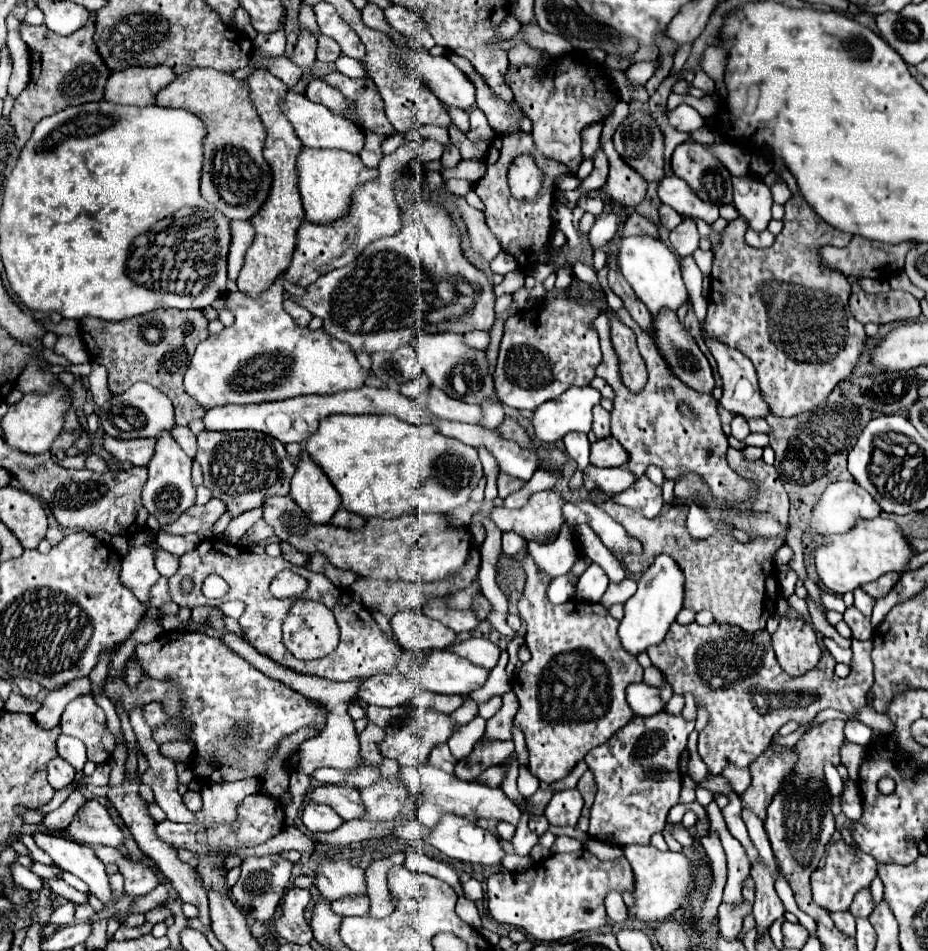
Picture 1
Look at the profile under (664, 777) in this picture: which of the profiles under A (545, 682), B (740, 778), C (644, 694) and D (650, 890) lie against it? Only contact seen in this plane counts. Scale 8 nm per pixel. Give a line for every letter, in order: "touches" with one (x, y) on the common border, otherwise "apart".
A: touches (609, 737)
B: apart
C: touches (647, 717)
D: touches (635, 844)

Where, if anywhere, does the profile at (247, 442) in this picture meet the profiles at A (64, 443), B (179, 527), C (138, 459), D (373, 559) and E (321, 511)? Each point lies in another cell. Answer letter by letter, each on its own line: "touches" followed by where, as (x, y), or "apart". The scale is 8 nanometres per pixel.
A: apart
B: touches (222, 501)
C: apart
D: touches (272, 496)
E: touches (290, 480)

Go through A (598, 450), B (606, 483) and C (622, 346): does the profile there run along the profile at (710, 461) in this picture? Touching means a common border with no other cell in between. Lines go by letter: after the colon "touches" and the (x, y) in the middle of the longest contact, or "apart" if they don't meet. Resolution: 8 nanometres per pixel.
A: touches (622, 447)
B: touches (631, 471)
C: touches (617, 357)

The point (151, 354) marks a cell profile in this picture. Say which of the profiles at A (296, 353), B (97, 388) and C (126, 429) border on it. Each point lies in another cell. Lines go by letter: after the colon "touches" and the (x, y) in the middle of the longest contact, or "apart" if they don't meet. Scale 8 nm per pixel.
A: touches (184, 374)
B: touches (107, 374)
C: touches (156, 389)

